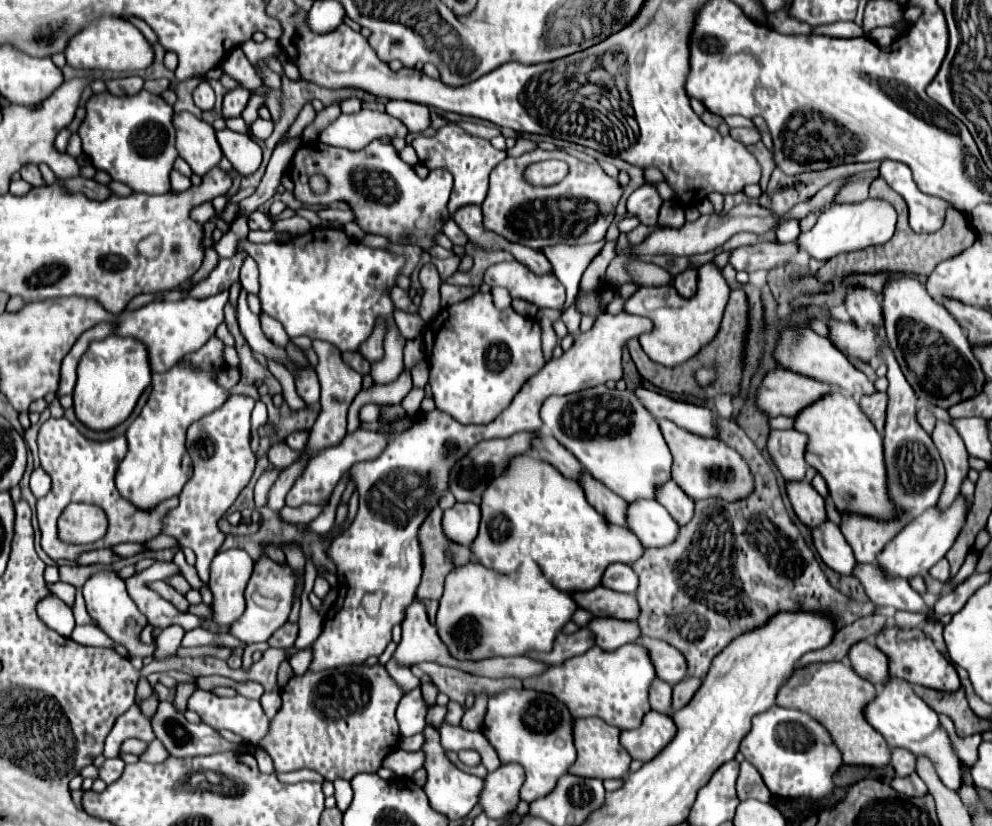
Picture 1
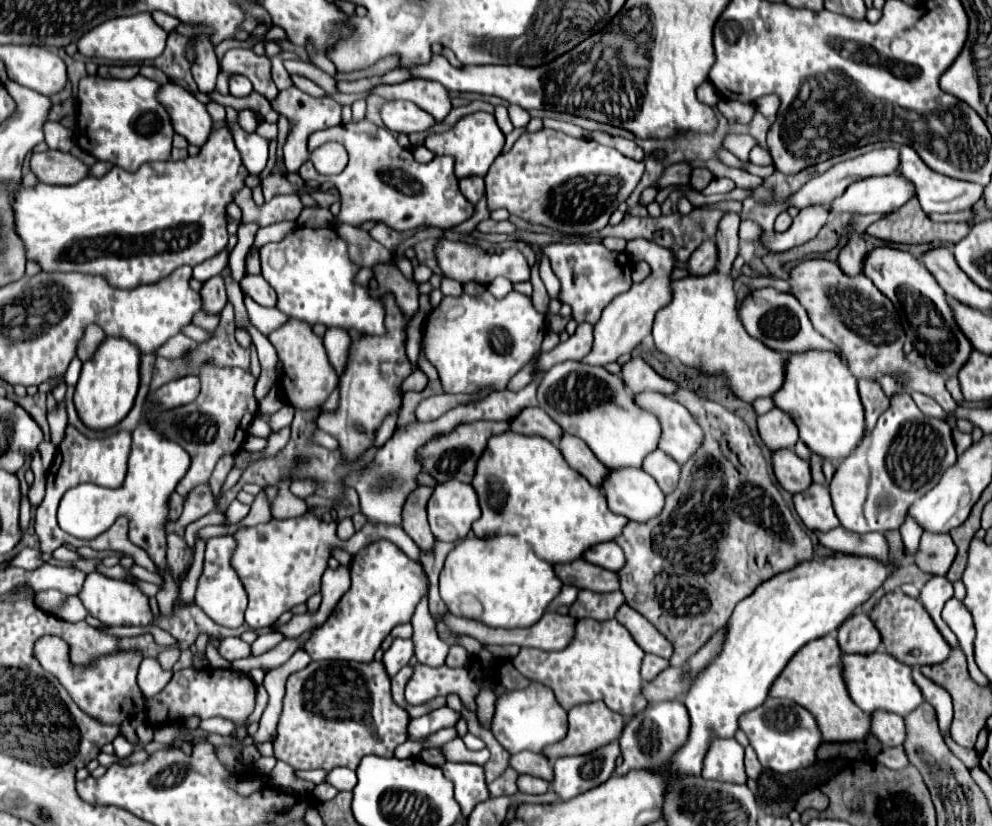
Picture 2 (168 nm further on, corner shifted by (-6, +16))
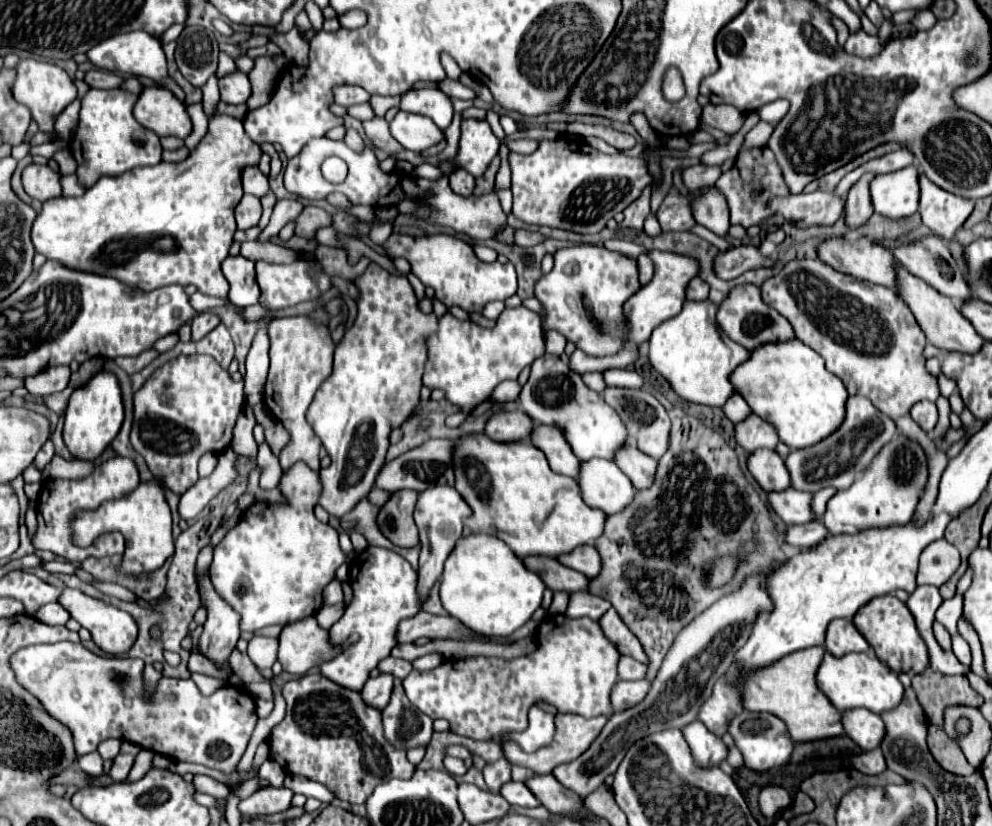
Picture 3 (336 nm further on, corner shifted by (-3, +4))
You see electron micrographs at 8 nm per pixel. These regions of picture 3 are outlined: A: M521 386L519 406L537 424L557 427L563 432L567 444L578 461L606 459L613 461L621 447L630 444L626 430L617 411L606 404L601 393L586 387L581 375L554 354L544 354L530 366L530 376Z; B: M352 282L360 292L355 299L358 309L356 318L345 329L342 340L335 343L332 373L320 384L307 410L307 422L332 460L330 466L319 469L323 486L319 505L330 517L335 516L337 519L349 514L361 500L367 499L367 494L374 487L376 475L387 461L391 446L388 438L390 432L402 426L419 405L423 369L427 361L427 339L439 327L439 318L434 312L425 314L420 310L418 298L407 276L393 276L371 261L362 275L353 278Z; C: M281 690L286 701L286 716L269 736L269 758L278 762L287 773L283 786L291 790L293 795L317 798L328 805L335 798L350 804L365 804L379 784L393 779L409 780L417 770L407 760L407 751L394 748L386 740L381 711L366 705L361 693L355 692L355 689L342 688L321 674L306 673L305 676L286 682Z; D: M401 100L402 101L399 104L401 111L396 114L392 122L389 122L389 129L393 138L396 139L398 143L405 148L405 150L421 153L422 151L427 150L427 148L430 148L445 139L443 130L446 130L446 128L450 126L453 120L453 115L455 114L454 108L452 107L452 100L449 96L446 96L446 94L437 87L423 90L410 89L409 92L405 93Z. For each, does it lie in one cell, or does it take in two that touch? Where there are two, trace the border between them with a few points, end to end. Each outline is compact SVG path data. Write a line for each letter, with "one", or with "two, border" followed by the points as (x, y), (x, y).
A: one
B: one
C: two, border (287, 773), (301, 774), (325, 785), (336, 797)
D: two, border (401, 111), (425, 115), (442, 130)

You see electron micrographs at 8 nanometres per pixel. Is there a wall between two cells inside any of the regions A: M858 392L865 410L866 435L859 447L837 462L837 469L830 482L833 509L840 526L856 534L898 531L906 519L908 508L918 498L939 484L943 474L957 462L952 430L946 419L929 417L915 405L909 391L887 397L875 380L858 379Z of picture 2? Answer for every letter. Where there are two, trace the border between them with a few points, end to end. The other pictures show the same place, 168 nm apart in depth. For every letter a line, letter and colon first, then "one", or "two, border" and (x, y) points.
A: two, border (890, 397), (889, 405), (867, 432)

